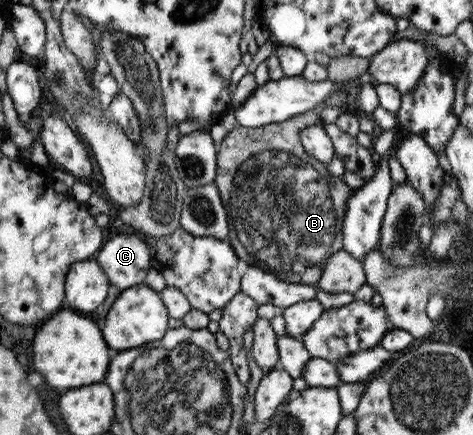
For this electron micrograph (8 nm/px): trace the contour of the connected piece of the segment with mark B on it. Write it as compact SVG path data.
M341 56L330 58L327 64L327 78L334 83L331 99L308 111L287 120L269 123L257 128L247 128L237 124L227 132L216 150L216 168L213 184L219 191L221 202L228 219L226 242L238 258L247 265L259 265L279 280L295 284L316 285L320 277L322 264L328 256L342 249L342 222L347 198L352 191L340 177L331 176L325 166L316 161L303 150L299 133L303 127L318 124L319 113L326 107L346 104L346 81L356 80L367 72L368 58Z

